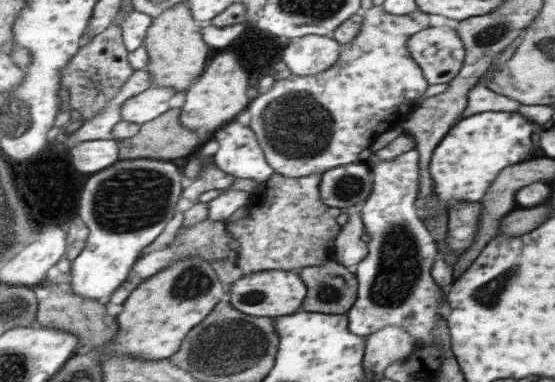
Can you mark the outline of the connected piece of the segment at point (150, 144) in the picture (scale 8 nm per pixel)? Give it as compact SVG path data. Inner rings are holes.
M180 108L167 110L163 114L148 120L140 125L139 130L130 137L116 141L119 160L133 160L133 158L161 158L173 160L187 156L199 142L200 136L195 130L183 128L179 122Z

